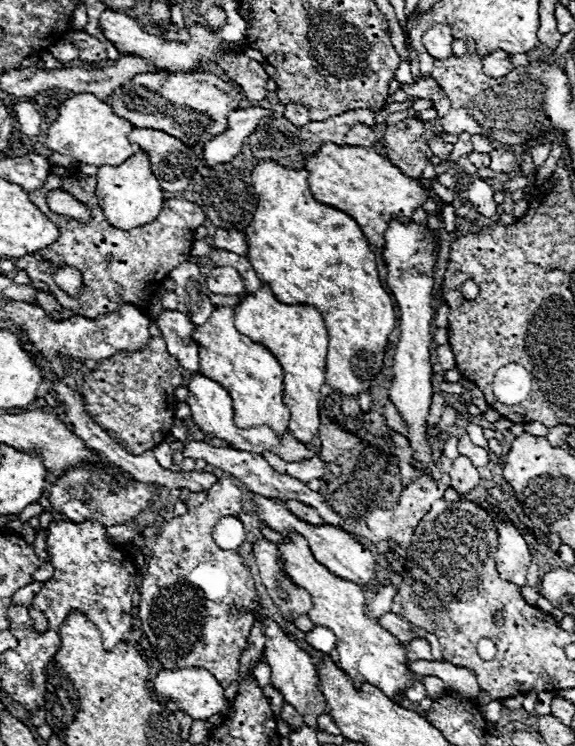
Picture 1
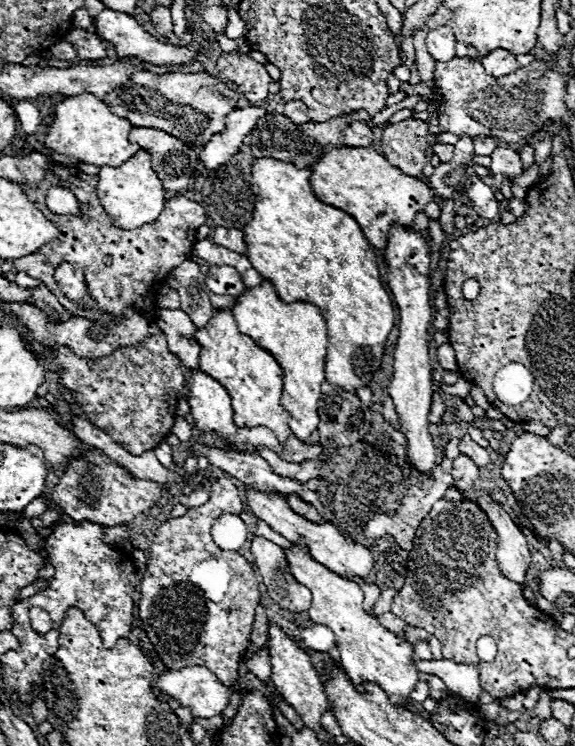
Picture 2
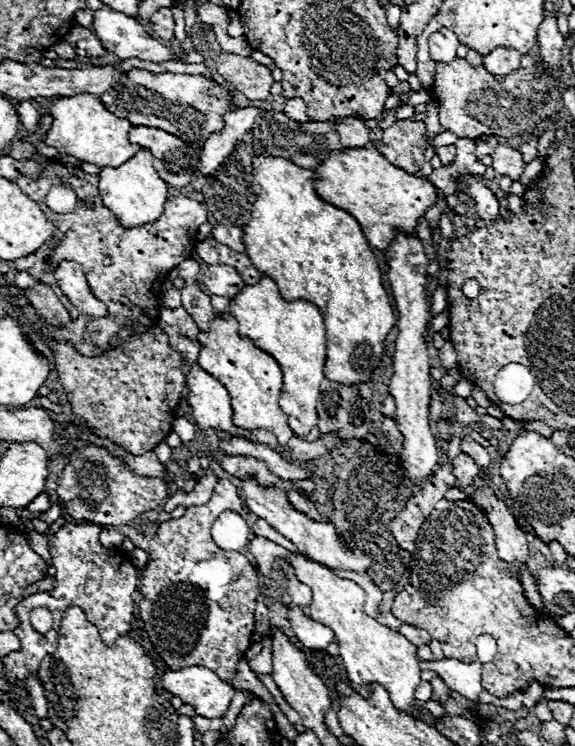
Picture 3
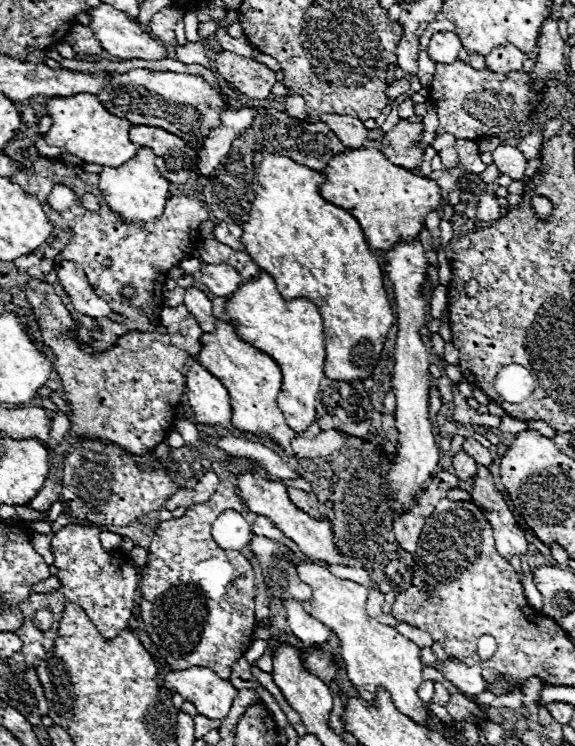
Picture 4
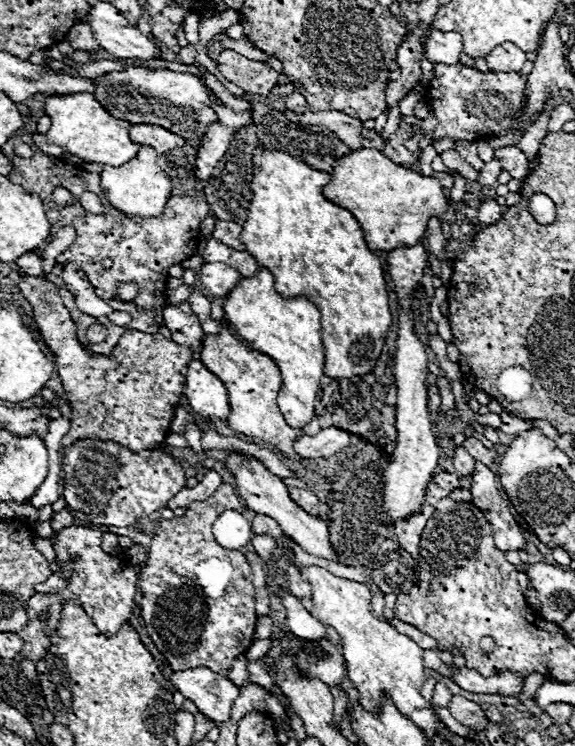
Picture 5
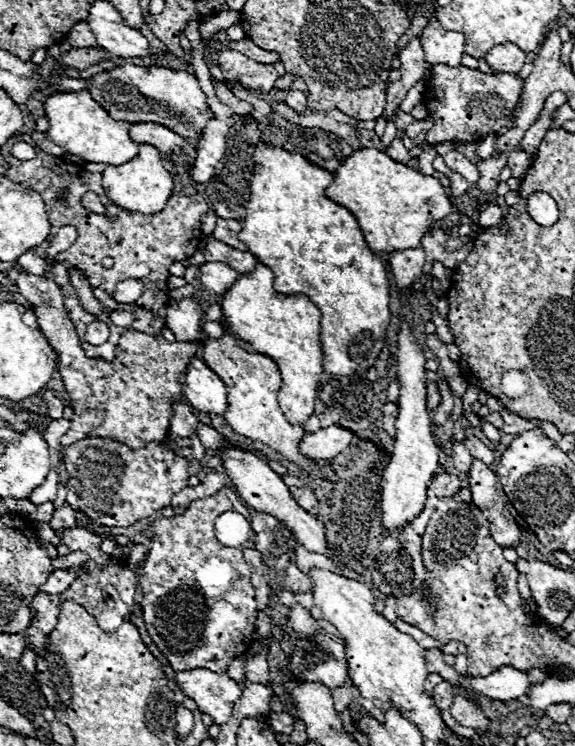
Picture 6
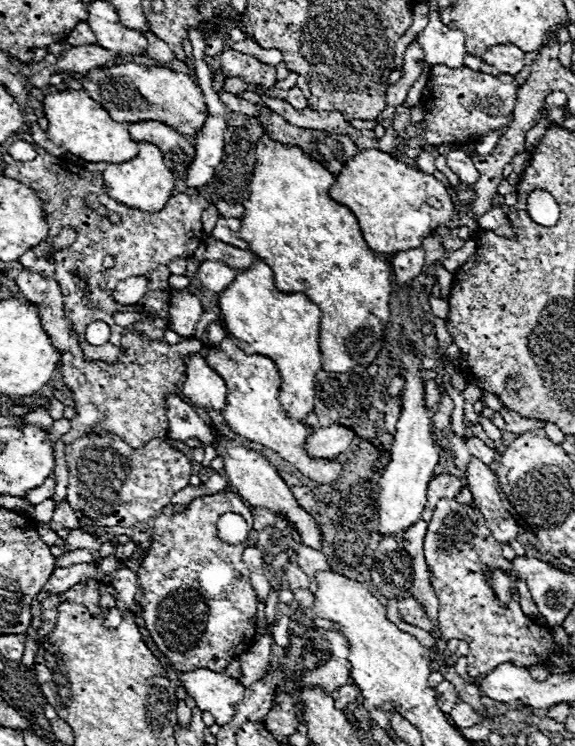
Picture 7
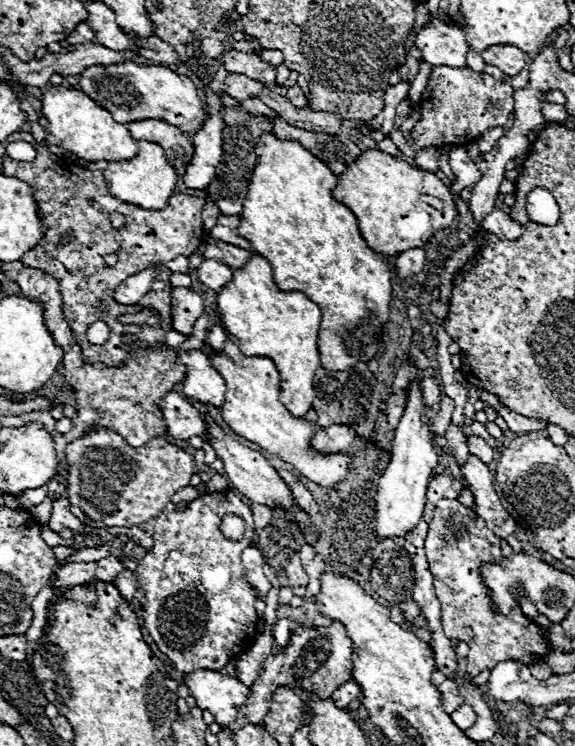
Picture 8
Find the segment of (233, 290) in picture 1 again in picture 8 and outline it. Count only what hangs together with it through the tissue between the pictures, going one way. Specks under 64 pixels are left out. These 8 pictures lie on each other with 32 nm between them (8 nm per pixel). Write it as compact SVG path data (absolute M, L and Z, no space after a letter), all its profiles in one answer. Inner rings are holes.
M206 258L198 268L196 274L200 278L202 284L206 284L212 290L220 290L222 286L226 286L226 282L232 278L232 268L228 268L226 264L218 262L218 260L210 260Z

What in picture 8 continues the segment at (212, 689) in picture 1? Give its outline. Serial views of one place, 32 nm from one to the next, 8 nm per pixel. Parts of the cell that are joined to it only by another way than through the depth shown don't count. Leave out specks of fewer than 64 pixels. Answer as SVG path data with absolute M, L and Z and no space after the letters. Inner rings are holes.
M196 670L184 674L184 684L196 698L198 708L212 712L220 726L232 724L236 720L238 708L244 706L250 696L250 688L238 678L214 670Z

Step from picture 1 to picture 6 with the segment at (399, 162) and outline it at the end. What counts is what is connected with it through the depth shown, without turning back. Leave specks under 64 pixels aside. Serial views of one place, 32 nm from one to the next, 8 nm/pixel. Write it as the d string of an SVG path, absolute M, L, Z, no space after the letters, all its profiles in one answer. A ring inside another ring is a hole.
M396 134L396 138L394 138L392 146L386 150L386 154L388 154L390 158L398 160L398 162L408 162L408 160L410 160L410 154L408 154L406 146L402 144L402 138L400 138L400 134Z

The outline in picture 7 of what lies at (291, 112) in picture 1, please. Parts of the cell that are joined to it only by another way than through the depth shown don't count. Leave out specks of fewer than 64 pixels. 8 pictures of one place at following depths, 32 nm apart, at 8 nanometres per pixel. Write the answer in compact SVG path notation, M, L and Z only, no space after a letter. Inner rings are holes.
M290 88L288 92L286 92L286 100L296 108L296 110L304 110L306 106L308 106L308 102L306 102L306 98L304 98L304 94L302 94L302 90L300 88Z

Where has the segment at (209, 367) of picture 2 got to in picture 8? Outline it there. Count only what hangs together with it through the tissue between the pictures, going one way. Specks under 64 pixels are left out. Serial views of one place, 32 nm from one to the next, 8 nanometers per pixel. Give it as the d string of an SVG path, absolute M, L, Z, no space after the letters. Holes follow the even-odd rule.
M228 340L224 354L212 354L212 366L220 372L226 382L226 394L222 404L224 422L242 438L258 444L280 460L288 462L308 480L334 488L348 476L348 468L352 464L352 456L346 452L334 454L318 454L312 450L310 440L314 438L318 424L308 422L306 418L296 418L288 412L288 408L278 400L280 376L276 364L264 356L244 356L232 340Z

